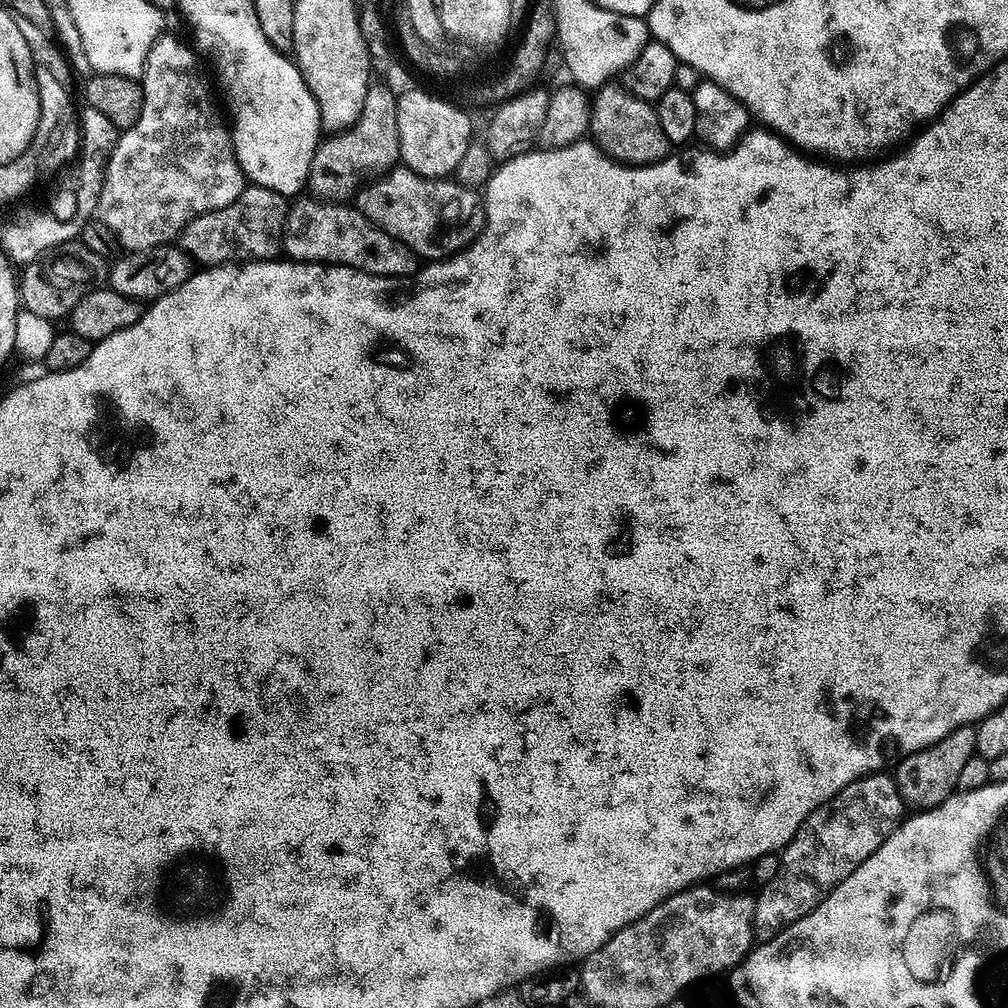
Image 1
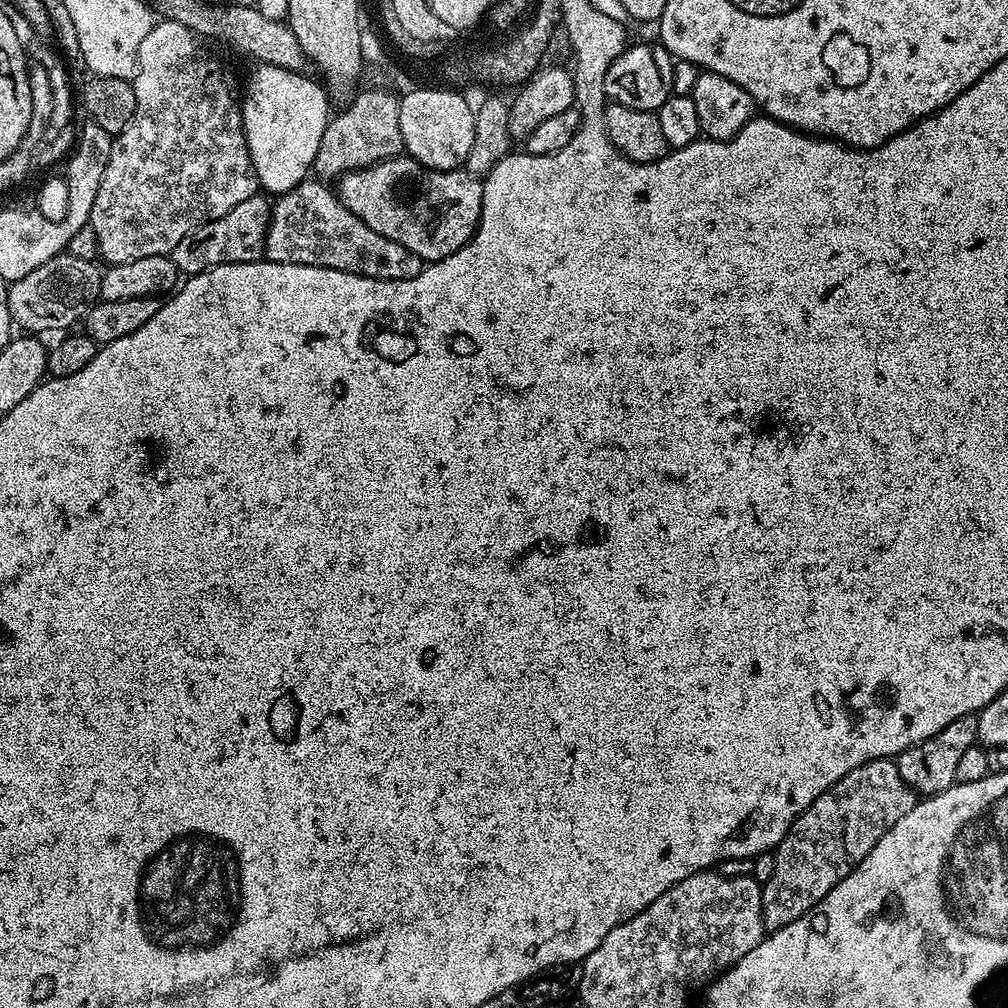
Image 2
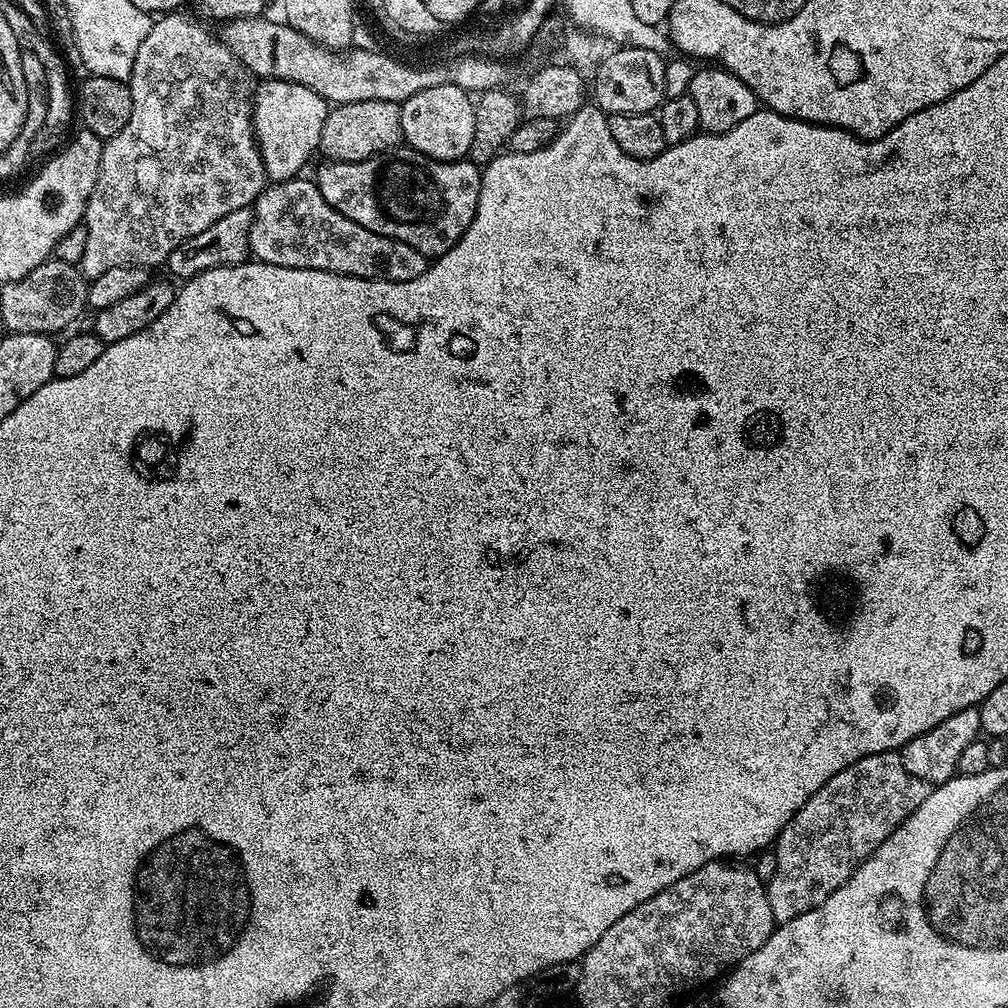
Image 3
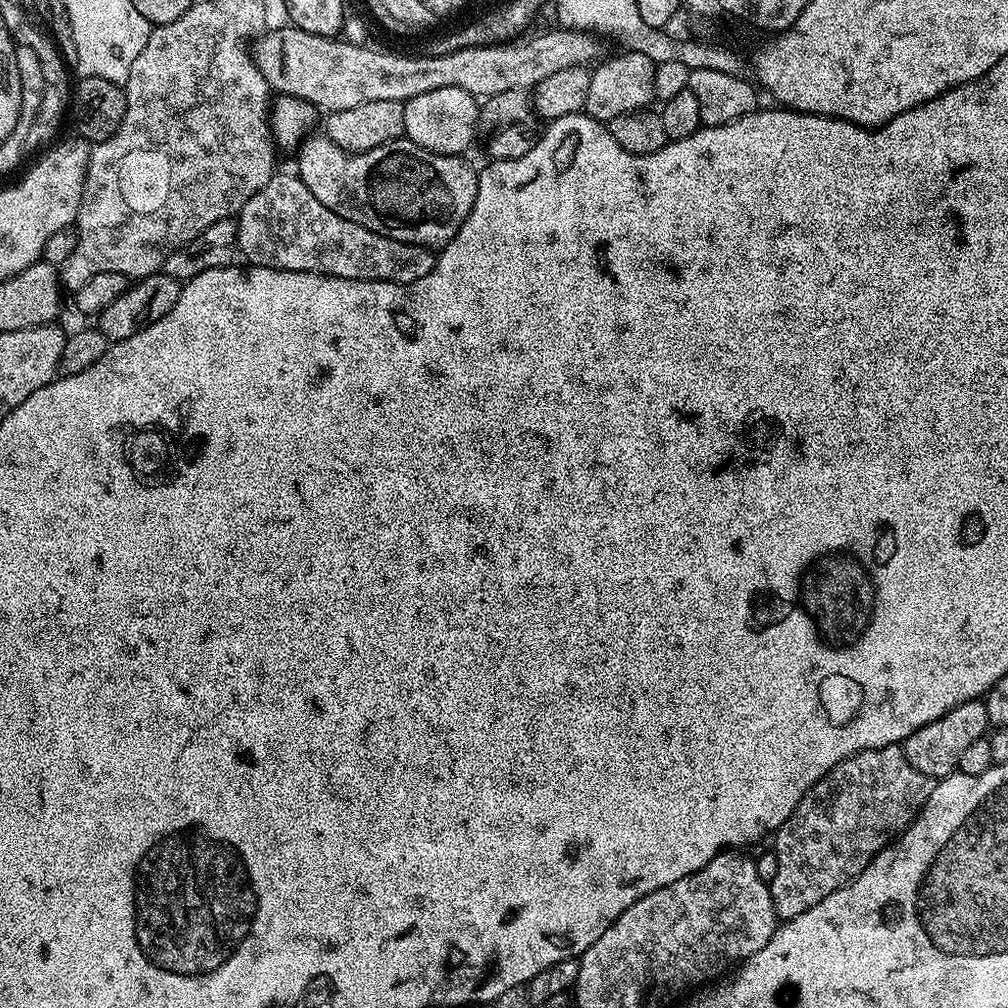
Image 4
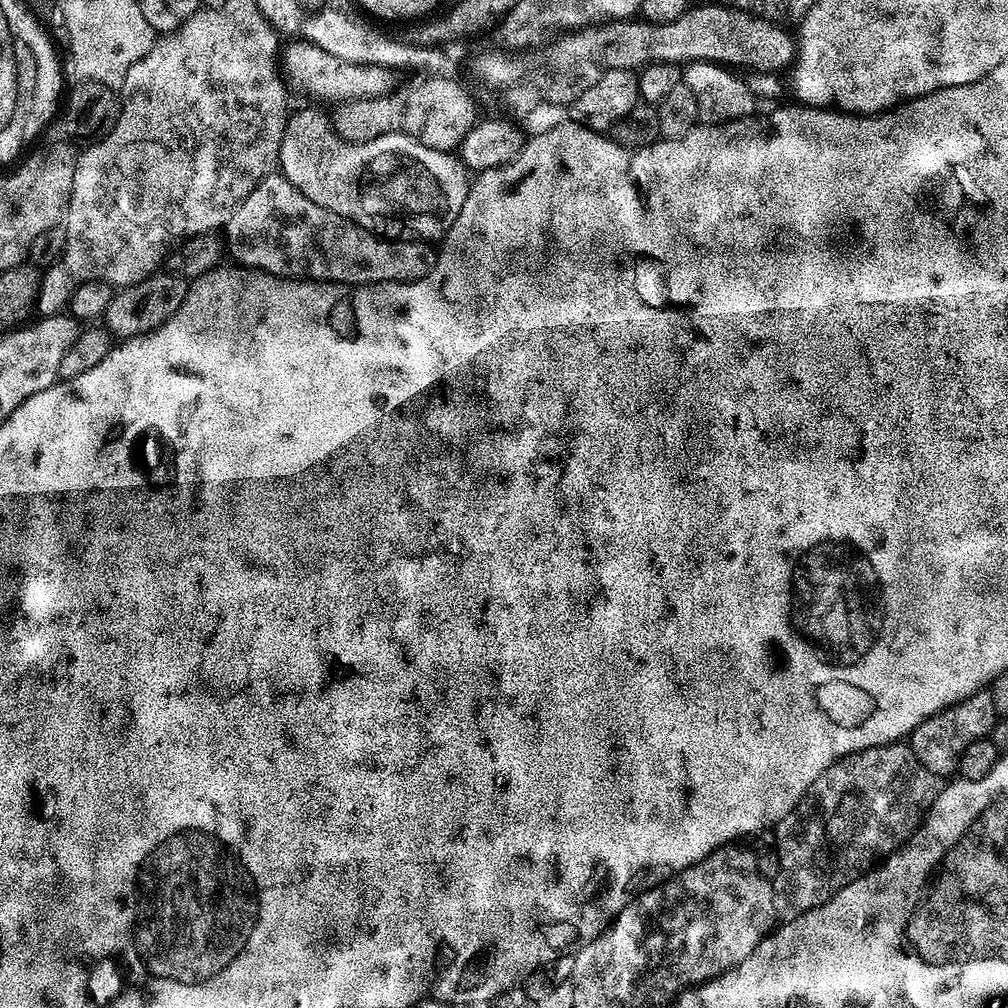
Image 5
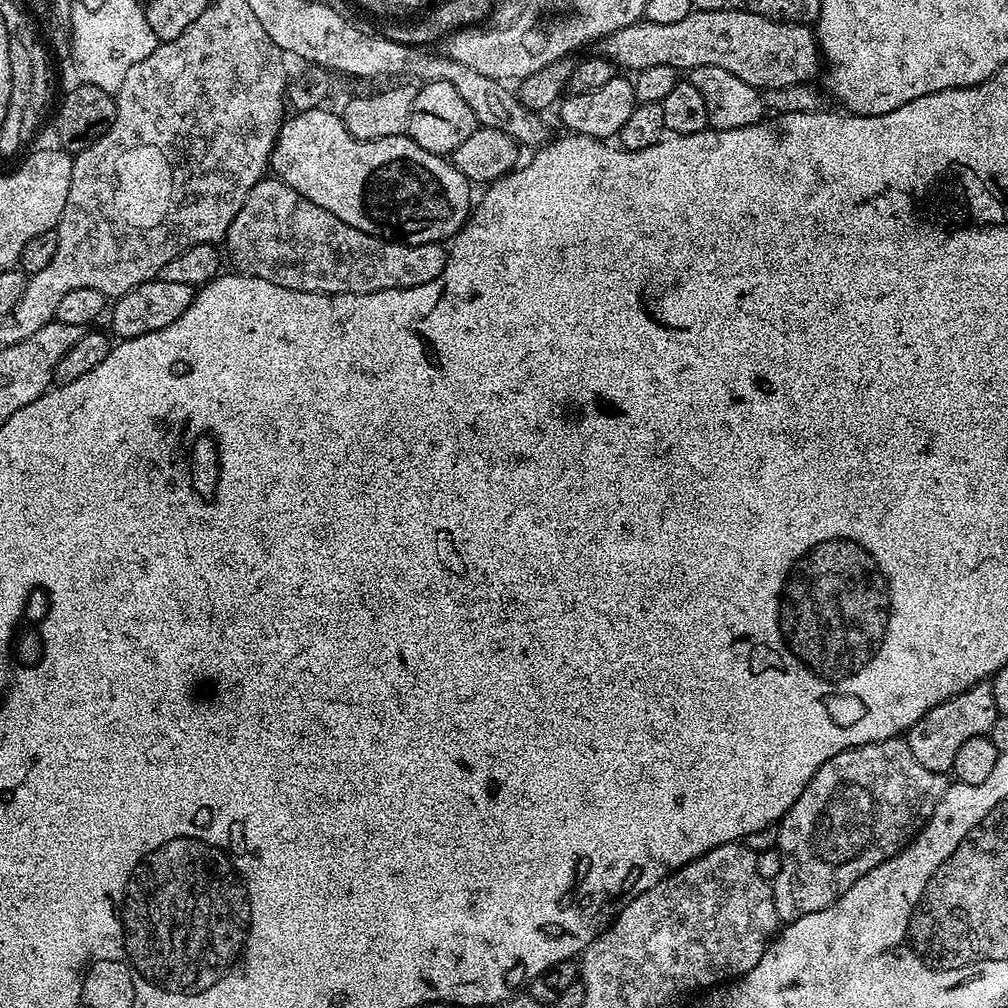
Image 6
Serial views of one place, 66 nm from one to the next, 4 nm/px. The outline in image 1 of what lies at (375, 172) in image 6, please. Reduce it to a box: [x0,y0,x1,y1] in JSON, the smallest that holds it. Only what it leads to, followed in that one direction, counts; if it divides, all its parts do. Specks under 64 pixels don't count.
[355,166,484,261]

